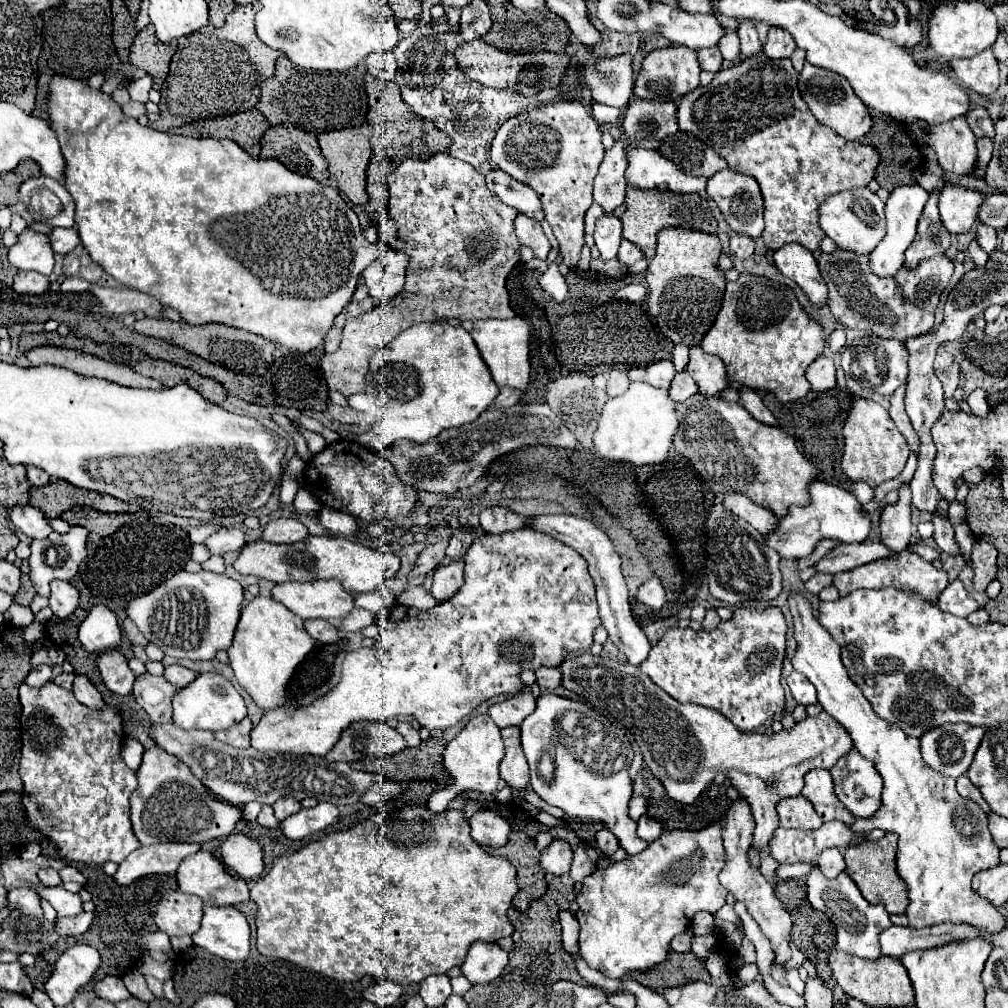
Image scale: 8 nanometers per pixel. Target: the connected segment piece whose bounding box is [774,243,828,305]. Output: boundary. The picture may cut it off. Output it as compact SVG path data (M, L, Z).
M790 243L774 251L774 263L778 271L790 279L794 279L804 293L810 297L814 305L826 305L826 283L818 271L816 259L808 249L800 247L798 243Z

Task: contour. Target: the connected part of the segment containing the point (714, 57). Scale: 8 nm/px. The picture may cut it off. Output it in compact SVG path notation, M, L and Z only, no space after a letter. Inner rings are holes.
M714 47L714 49L696 49L696 53L698 53L698 63L704 71L712 71L712 73L720 71L722 55L720 55L718 47Z

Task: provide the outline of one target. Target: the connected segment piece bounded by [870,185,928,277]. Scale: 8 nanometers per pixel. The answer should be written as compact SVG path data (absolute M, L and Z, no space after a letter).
M902 185L890 193L886 207L884 207L886 235L884 235L882 243L876 245L876 249L870 253L872 273L876 273L878 277L894 277L896 271L900 269L900 265L904 265L904 251L910 247L910 243L916 235L916 225L918 225L918 219L922 215L926 201L928 201L928 191L922 189L920 185Z

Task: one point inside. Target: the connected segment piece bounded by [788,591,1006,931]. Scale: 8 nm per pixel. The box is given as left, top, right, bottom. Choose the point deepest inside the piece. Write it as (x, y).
(943, 840)

